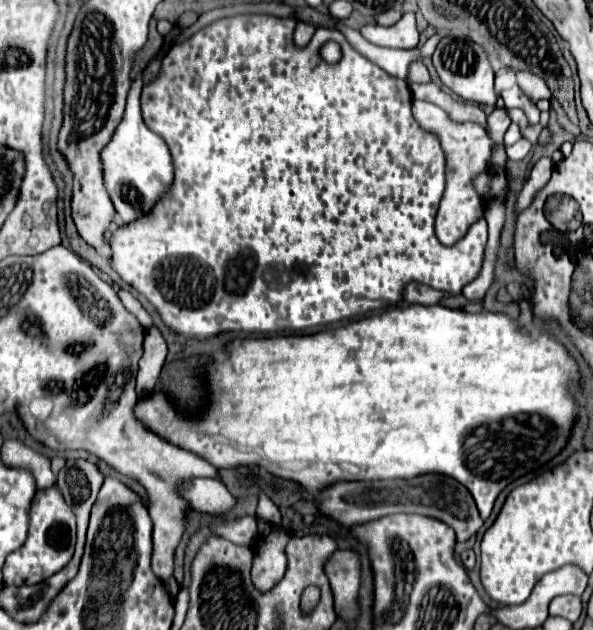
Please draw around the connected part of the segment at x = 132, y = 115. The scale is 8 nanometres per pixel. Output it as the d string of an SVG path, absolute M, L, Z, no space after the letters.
M142 74L134 78L134 84L130 86L128 100L126 100L126 112L114 130L114 136L110 138L110 144L102 148L102 176L106 182L106 192L114 204L114 210L118 214L120 222L130 222L138 214L146 214L154 202L168 190L172 184L172 156L168 152L166 142L150 132L142 120L140 112L140 90L144 86Z

